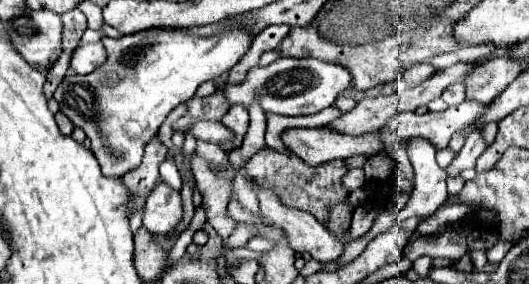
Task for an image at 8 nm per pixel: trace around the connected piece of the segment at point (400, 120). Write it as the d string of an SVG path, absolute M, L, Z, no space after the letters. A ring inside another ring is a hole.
M465 100L463 104L451 106L443 112L397 112L387 122L387 128L397 132L401 138L425 136L437 150L441 150L447 148L449 138L455 132L473 128L483 112L487 112L487 104L479 104L477 100Z

